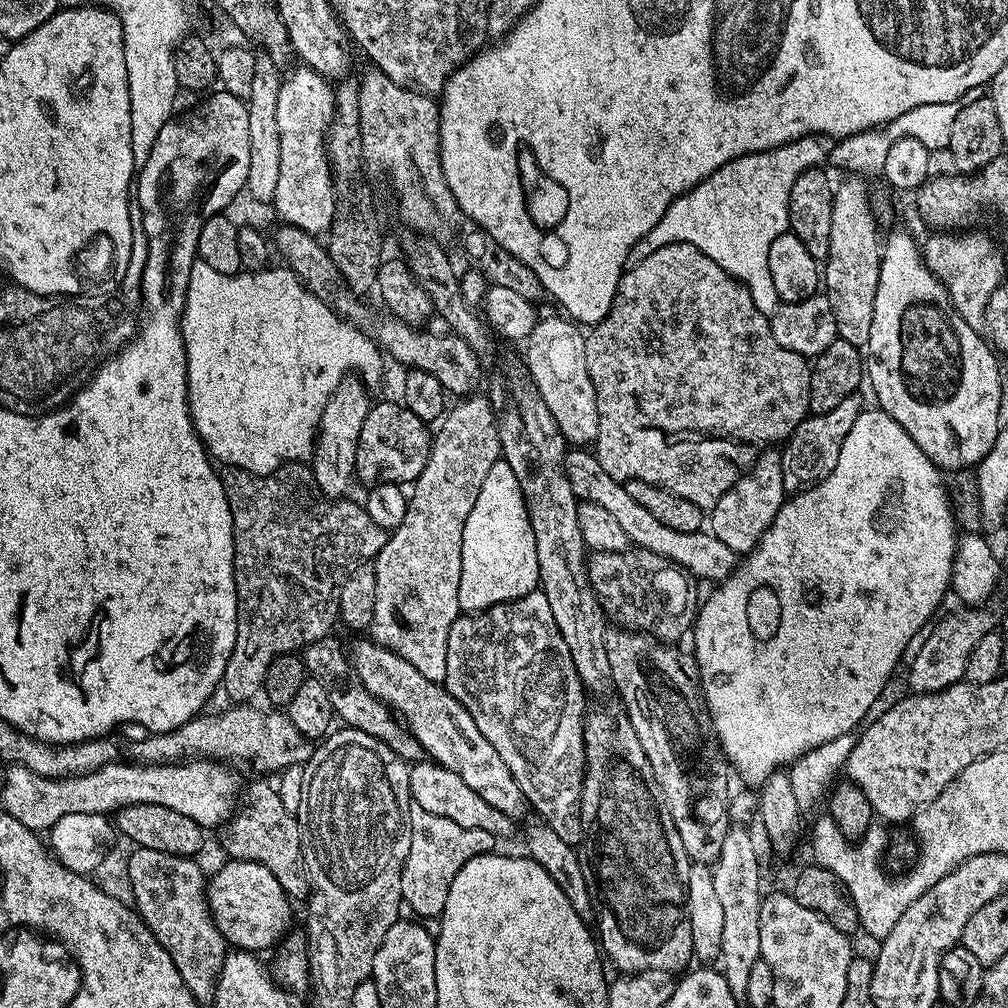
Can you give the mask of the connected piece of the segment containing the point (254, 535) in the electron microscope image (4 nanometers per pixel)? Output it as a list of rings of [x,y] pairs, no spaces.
[[[227,466],[219,469],[234,522],[235,640],[222,681],[222,692],[232,702],[251,701],[251,696],[258,696],[263,691],[266,671],[275,656],[295,653],[302,645],[331,635],[330,630],[339,621],[338,587],[343,576],[361,562],[375,559],[388,541],[387,529],[378,526],[361,503],[356,504],[349,498],[319,499],[307,469],[305,472],[300,467],[285,466],[269,476],[256,476]]]

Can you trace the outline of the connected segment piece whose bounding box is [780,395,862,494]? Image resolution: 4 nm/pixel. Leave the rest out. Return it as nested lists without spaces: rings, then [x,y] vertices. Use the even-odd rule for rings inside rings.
[[[859,395],[846,398],[838,402],[834,410],[817,416],[808,415],[804,421],[794,429],[791,436],[783,441],[780,452],[780,465],[782,466],[782,482],[784,491],[788,494],[803,492],[805,488],[811,488],[813,484],[826,479],[838,466],[838,454],[842,454],[842,442],[850,434],[850,426],[854,426],[854,418],[862,410]]]

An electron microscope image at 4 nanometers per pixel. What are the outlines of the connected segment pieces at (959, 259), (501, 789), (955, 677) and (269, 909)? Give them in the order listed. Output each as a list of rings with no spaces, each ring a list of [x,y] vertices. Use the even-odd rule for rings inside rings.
[[[952,230],[937,231],[928,241],[923,241],[922,255],[924,265],[942,282],[950,294],[950,302],[966,318],[966,326],[975,332],[983,333],[984,311],[990,294],[1005,283],[1004,258],[996,249],[996,244],[984,232],[964,232],[955,236]]]
[[[371,638],[358,641],[352,652],[350,648],[350,659],[364,689],[380,697],[399,713],[408,731],[418,738],[425,753],[435,763],[457,772],[462,782],[466,782],[474,794],[479,794],[486,803],[494,806],[494,810],[502,810],[502,814],[510,818],[522,815],[524,808],[526,812],[524,795],[514,774],[510,774],[510,766],[502,762],[502,754],[498,754],[498,750],[486,742],[486,734],[478,730],[466,706],[462,706],[462,702],[458,702],[458,698],[454,698],[443,683],[426,678],[426,674],[418,674],[418,670],[414,670],[406,658],[394,654],[389,648],[383,648]]]
[[[960,610],[957,616],[948,616],[940,625],[932,629],[930,638],[923,644],[918,658],[907,665],[908,684],[913,693],[941,692],[951,684],[959,684],[964,680],[964,667],[970,658],[970,650],[978,646],[978,642],[987,632],[997,627],[998,620],[994,615],[984,612],[988,610]]]
[[[228,858],[225,861],[213,876],[211,873],[206,884],[212,921],[233,949],[253,954],[264,954],[267,948],[275,949],[293,927],[293,901],[266,866],[253,860]]]

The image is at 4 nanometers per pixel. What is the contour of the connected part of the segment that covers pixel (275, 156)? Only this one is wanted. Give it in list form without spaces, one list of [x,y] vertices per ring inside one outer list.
[[[257,55],[254,62],[254,86],[250,86],[250,94],[246,97],[250,114],[250,174],[246,185],[247,195],[252,195],[260,204],[272,204],[274,190],[278,190],[278,169],[282,162],[282,138],[278,138],[278,94],[280,93],[281,69],[268,55]]]

